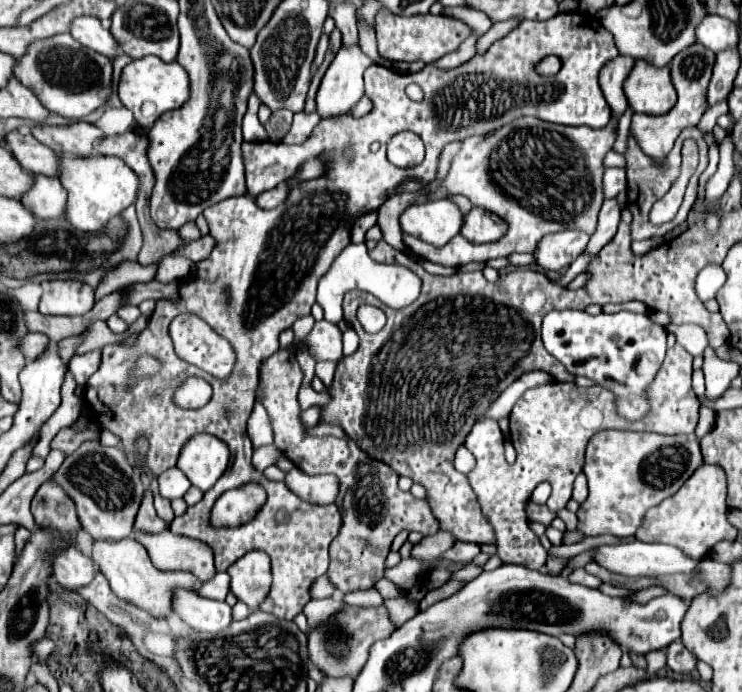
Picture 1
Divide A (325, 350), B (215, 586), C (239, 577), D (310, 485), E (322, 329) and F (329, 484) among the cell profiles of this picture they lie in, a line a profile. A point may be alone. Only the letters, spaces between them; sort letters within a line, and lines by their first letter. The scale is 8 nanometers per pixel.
A E
B
C
D F

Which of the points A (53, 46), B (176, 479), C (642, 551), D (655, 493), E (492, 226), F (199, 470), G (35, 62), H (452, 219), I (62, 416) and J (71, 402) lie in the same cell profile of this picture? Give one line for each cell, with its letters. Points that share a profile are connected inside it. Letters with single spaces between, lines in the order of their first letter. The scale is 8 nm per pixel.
A G
B
C
D
E
F
H
I J

